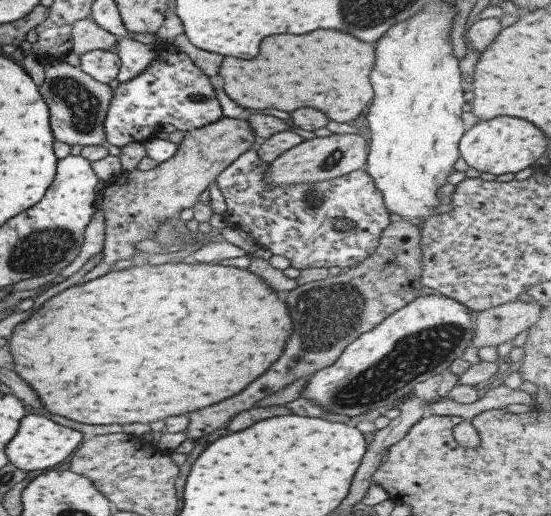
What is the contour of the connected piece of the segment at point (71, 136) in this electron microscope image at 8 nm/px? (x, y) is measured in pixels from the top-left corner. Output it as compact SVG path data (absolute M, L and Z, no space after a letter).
M62 61L45 63L43 73L44 82L38 87L38 91L47 105L54 139L69 146L105 144L103 122L113 96L110 87Z

